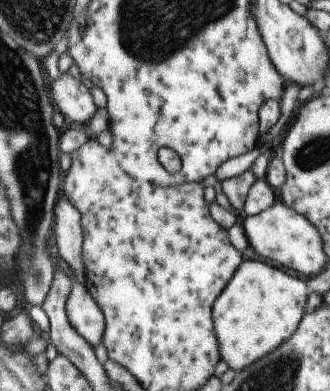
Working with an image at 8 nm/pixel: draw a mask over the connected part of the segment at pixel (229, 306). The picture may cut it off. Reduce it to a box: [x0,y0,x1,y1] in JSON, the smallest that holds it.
[213,261,310,372]

